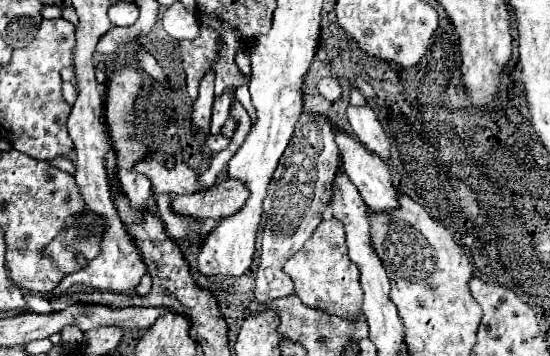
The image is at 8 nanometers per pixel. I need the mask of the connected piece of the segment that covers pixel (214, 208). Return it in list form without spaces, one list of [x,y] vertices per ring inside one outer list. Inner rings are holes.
[[[224,179],[224,181],[218,181],[212,187],[206,187],[206,189],[188,193],[188,195],[172,195],[172,193],[168,193],[168,197],[170,197],[170,207],[172,207],[172,211],[176,215],[192,217],[192,219],[222,219],[224,215],[236,213],[236,209],[240,209],[242,203],[246,203],[248,189],[238,181]]]

